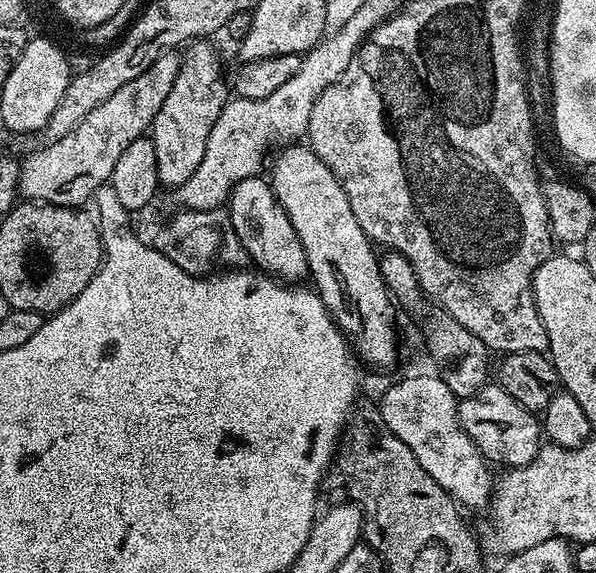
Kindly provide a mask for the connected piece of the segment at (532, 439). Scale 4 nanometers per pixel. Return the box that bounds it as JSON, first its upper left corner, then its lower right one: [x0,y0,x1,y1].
[459,384,542,467]

